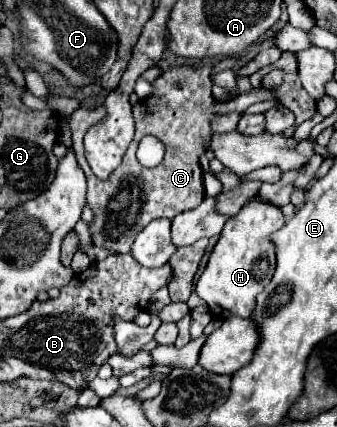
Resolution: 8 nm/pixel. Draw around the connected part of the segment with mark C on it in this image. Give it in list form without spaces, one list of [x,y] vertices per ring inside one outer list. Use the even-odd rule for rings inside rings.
[[[180,66],[180,68],[172,68],[168,72],[164,72],[152,86],[152,94],[146,98],[146,100],[140,100],[138,106],[134,106],[134,120],[136,120],[136,136],[132,140],[132,144],[128,146],[126,154],[124,154],[124,160],[122,160],[122,166],[118,166],[112,176],[108,180],[100,180],[92,174],[86,158],[84,158],[84,144],[82,144],[82,138],[86,134],[86,130],[98,122],[104,114],[104,108],[98,108],[98,110],[84,110],[84,108],[78,108],[70,120],[68,120],[68,126],[72,130],[72,142],[74,142],[74,154],[78,158],[78,164],[80,168],[84,170],[86,174],[86,180],[88,180],[88,206],[94,210],[94,224],[90,226],[92,230],[92,240],[96,246],[100,248],[108,248],[112,252],[118,252],[118,254],[126,254],[130,252],[132,248],[132,242],[136,238],[136,234],[148,224],[152,222],[154,218],[174,218],[176,214],[180,212],[186,212],[186,210],[192,210],[196,208],[202,200],[204,200],[204,184],[202,184],[202,168],[200,168],[200,154],[204,154],[208,150],[208,138],[212,138],[212,118],[216,118],[216,114],[230,114],[230,112],[244,112],[250,104],[256,104],[256,102],[264,102],[264,100],[270,100],[272,94],[268,94],[266,90],[250,90],[246,94],[240,94],[236,96],[234,100],[228,100],[228,102],[218,102],[212,98],[212,80],[210,80],[210,72],[212,72],[212,66]],[[146,134],[154,134],[158,136],[164,144],[166,144],[166,154],[164,154],[164,160],[154,166],[154,168],[146,168],[142,166],[138,160],[136,160],[136,146],[140,142],[142,136]]]

